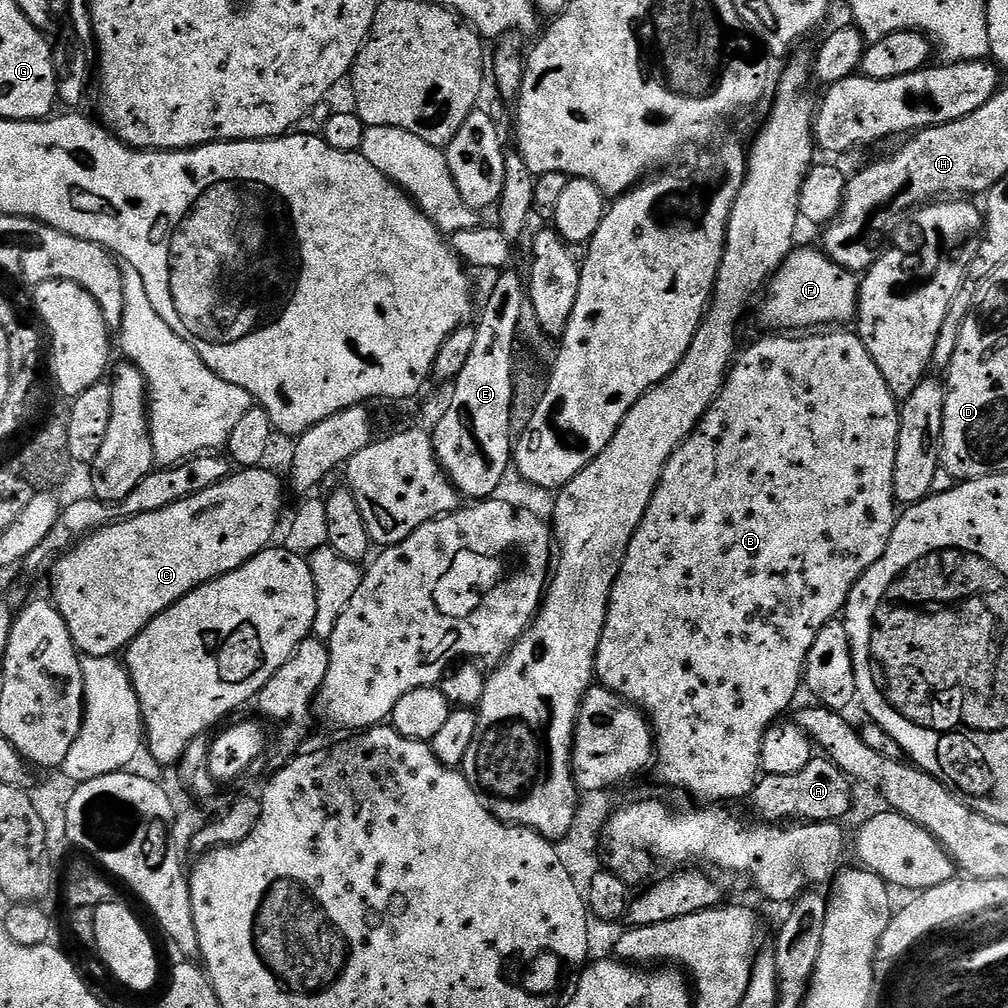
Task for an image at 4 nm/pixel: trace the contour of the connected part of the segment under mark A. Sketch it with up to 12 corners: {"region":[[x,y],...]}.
{"region":[[830,759],[761,775],[764,822],[843,821],[853,781]]}

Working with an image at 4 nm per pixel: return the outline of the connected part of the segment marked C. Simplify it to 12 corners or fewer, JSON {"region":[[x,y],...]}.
{"region":[[237,471],[73,544],[50,599],[77,653],[273,543],[286,484]]}

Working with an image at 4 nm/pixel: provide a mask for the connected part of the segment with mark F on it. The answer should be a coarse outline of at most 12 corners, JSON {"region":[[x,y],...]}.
{"region":[[793,247],[766,285],[764,330],[855,321],[857,273]]}

